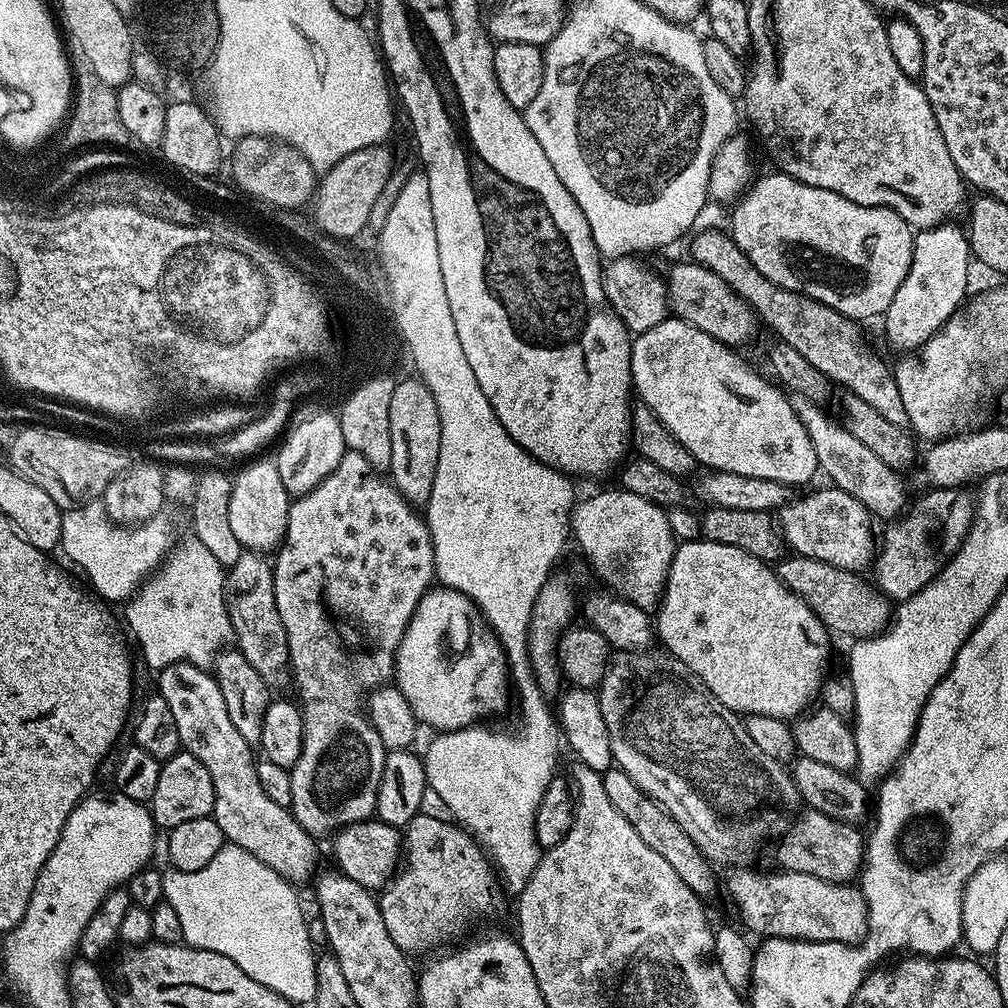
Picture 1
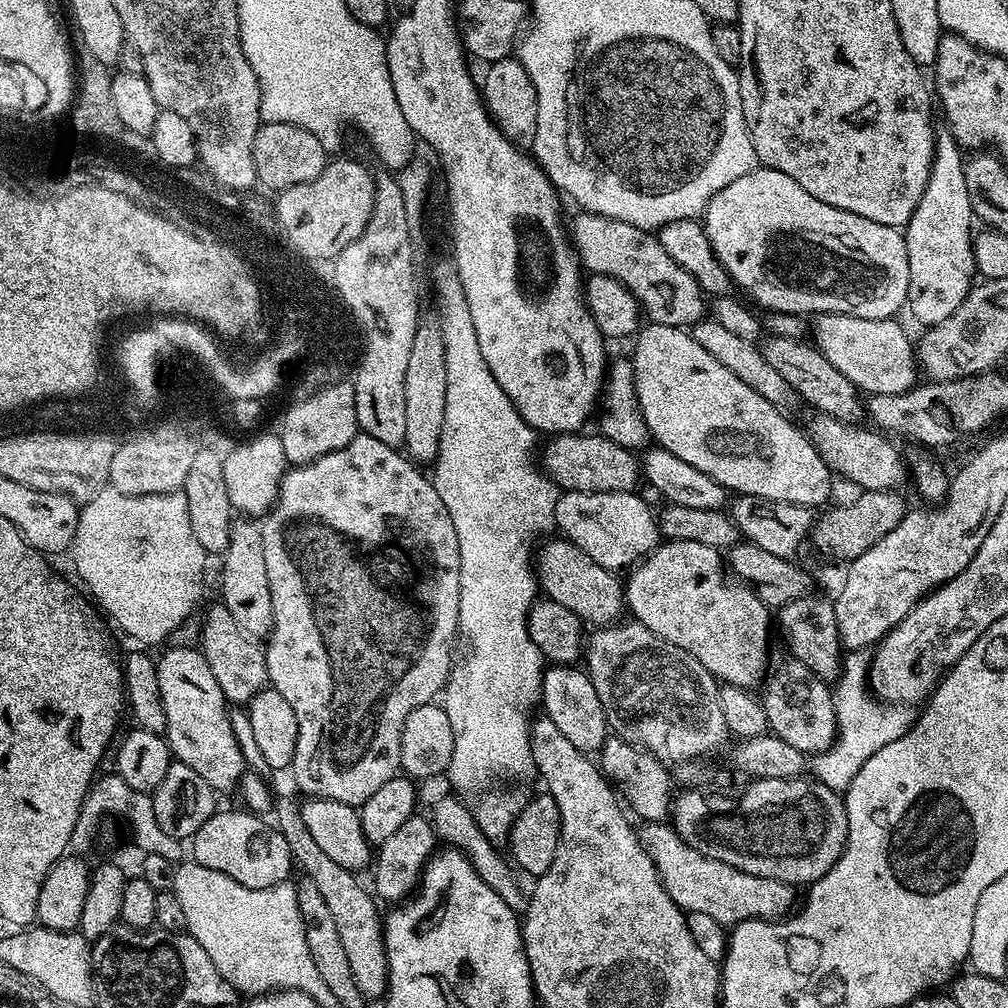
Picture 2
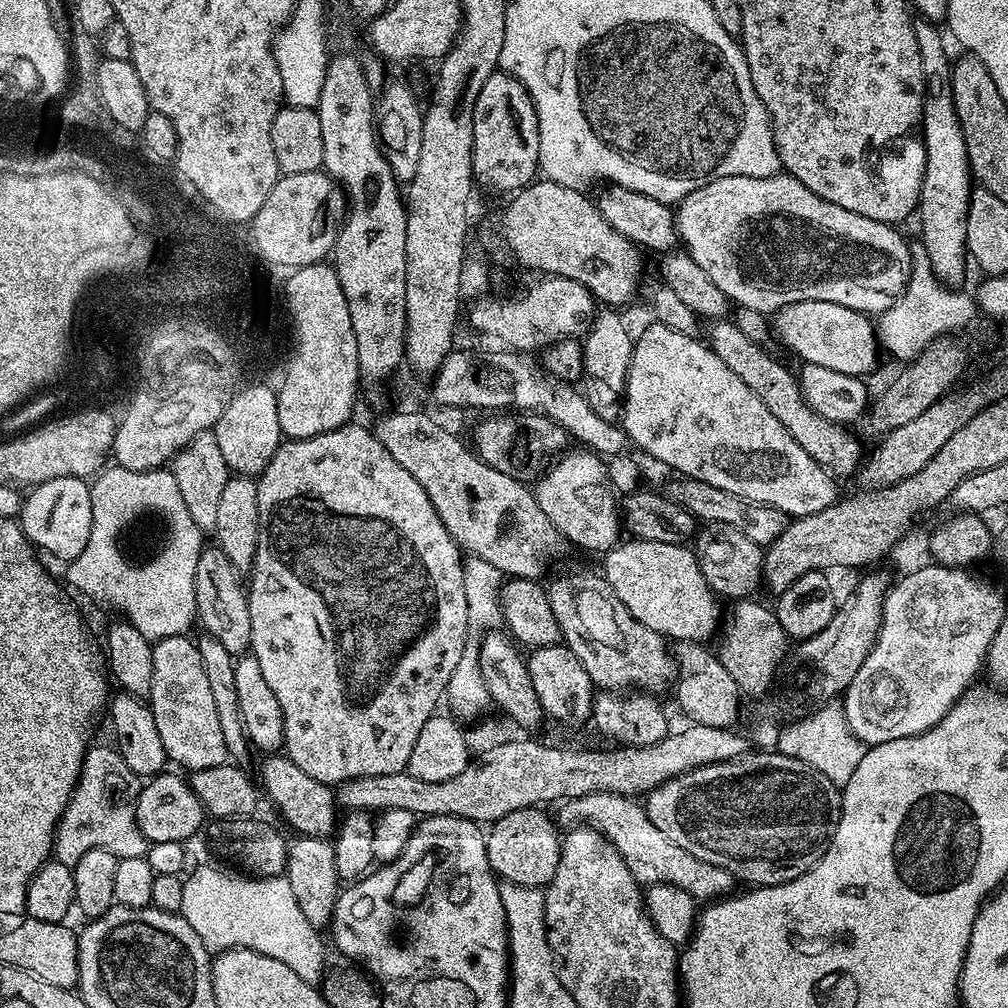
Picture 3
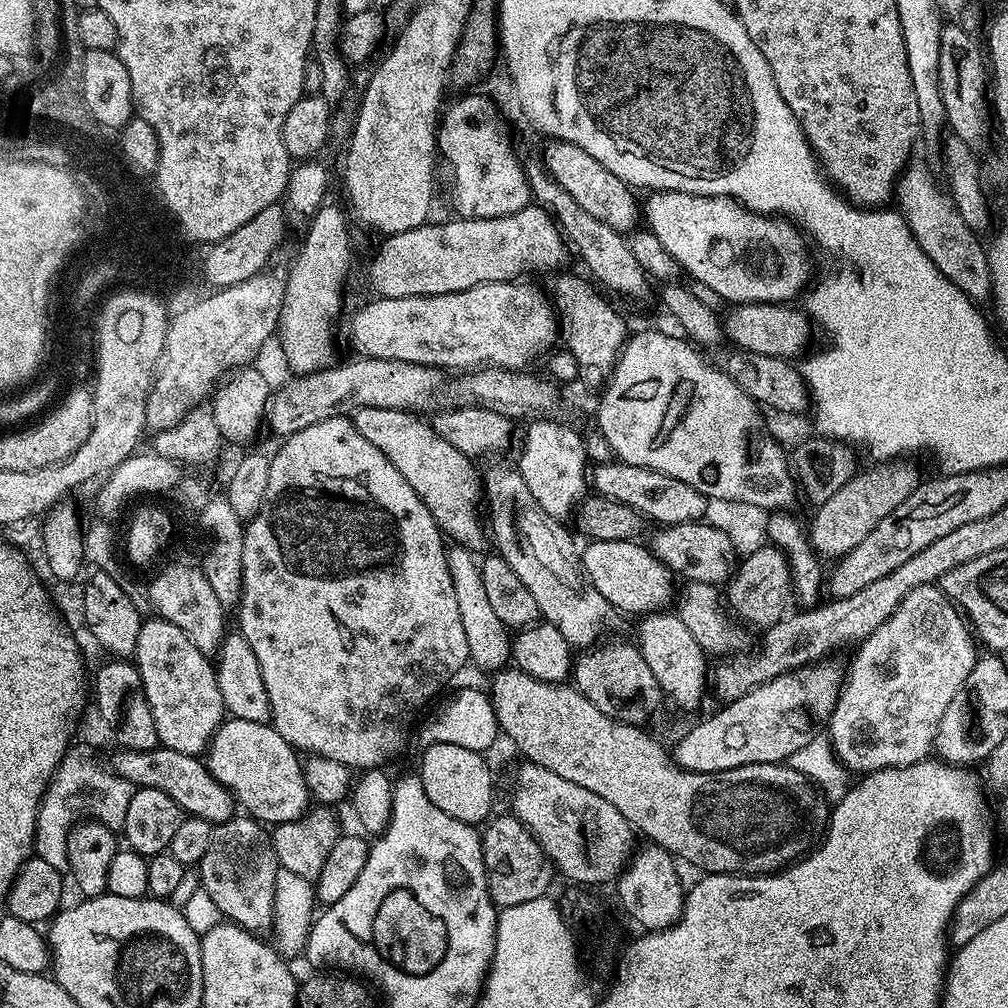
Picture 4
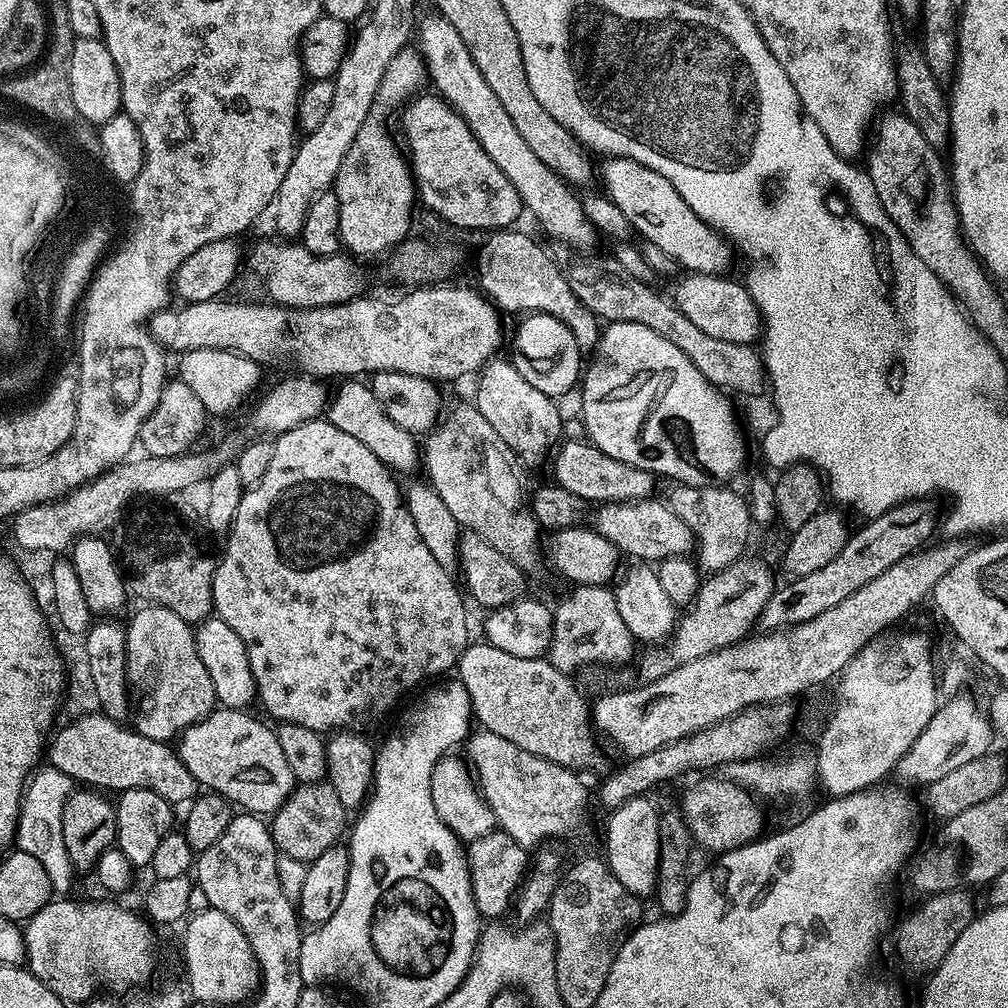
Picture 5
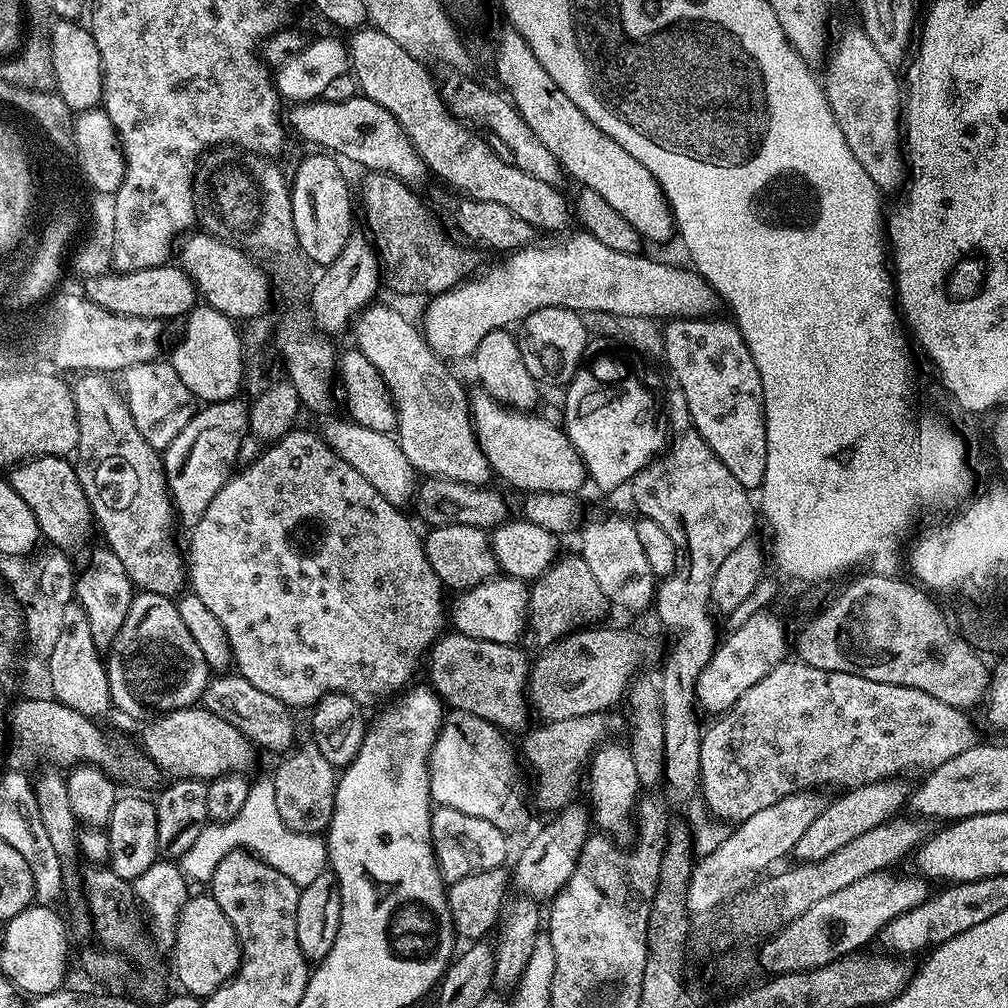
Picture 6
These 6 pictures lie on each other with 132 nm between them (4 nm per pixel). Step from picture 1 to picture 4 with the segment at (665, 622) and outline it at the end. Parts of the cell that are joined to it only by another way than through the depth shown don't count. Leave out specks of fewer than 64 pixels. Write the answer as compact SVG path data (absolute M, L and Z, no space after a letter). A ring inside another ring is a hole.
M635 539L622 541L592 540L585 551L583 562L584 570L587 572L589 579L592 580L592 584L606 598L606 602L610 602L612 607L621 613L655 614L667 609L667 604L672 600L672 580L674 581L672 569L652 551L651 547L644 545L643 548L640 542Z

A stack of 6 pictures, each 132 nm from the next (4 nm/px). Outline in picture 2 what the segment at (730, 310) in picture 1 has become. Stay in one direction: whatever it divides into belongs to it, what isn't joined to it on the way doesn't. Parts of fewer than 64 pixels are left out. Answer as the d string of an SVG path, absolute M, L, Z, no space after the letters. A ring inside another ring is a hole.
M585 212L578 215L580 216L575 220L574 226L572 225L572 241L581 265L594 274L612 275L620 283L626 285L640 301L641 307L651 323L688 328L705 317L704 299L706 296L702 287L691 273L670 257L670 254L666 252L665 247L653 233L605 216Z

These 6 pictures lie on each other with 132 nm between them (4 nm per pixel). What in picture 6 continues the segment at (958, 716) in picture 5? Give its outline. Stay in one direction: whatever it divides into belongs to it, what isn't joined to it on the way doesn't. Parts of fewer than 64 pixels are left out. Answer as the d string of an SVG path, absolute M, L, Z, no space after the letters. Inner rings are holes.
M900 778L891 780L879 780L873 784L864 784L858 788L849 788L841 791L837 800L829 799L824 805L822 814L810 822L806 834L798 838L794 853L797 861L814 864L834 854L834 850L842 850L846 842L858 838L858 834L866 834L866 830L874 830L874 826L884 824L893 819L900 807L907 805L910 800L910 788L904 785L905 781Z

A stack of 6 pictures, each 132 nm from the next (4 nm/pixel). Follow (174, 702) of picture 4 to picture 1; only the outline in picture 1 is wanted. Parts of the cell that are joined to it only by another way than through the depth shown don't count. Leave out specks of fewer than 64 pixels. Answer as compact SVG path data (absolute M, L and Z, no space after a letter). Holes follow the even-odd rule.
M171 664L159 669L158 676L158 694L166 698L166 706L170 706L170 714L174 714L181 749L194 754L194 758L210 770L210 782L214 782L212 816L218 822L225 841L254 854L258 862L270 866L270 870L293 886L301 886L308 879L311 881L317 841L296 821L289 809L266 798L258 782L253 745L248 744L246 738L238 734L234 722L230 722L230 714L215 677L193 664Z

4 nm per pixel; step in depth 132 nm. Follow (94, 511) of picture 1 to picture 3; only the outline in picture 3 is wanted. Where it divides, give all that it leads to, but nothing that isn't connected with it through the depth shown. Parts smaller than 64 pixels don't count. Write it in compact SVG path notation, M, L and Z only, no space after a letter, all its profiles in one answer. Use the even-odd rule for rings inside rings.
M176 504L172 511L162 511L161 525L164 527L165 534L168 536L166 548L162 550L162 554L152 560L150 564L142 564L142 566L132 566L130 562L122 560L122 558L132 558L130 554L136 550L142 550L142 540L134 540L134 544L130 544L130 540L116 540L116 536L122 532L124 526L130 522L130 516L118 516L113 510L109 512L91 512L91 528L90 536L87 539L84 550L80 552L78 558L67 563L66 576L69 582L82 593L92 598L94 601L110 606L118 612L122 612L127 623L133 625L144 638L149 642L165 640L167 637L185 635L189 630L192 622L197 619L196 614L196 595L194 594L194 574L197 573L200 555L204 549L203 533L189 516L185 504ZM166 586L180 586L180 590L174 588L174 598L178 594L177 600L173 604L167 604Z

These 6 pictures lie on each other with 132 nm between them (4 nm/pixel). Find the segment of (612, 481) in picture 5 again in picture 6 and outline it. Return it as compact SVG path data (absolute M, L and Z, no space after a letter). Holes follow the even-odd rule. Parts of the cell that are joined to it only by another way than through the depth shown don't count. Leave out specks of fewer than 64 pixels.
M476 390L470 396L473 430L478 446L486 456L491 471L508 484L521 488L521 493L579 493L588 480L588 471L559 423L551 424L531 411L499 404L489 392Z

